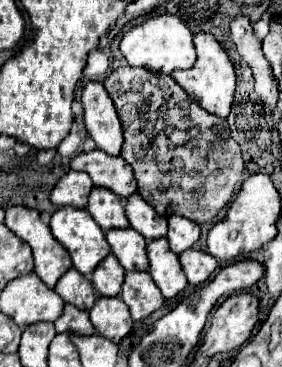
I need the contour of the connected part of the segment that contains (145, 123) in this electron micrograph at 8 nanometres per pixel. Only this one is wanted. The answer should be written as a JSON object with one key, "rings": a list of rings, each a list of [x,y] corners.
{"rings":[[[120,66],[104,80],[104,88],[114,102],[124,128],[120,156],[132,166],[134,178],[138,182],[138,194],[164,218],[178,214],[196,224],[214,220],[218,212],[224,210],[232,200],[234,186],[244,170],[242,152],[238,142],[230,136],[228,122],[206,112],[168,74],[154,74],[146,68]]]}

